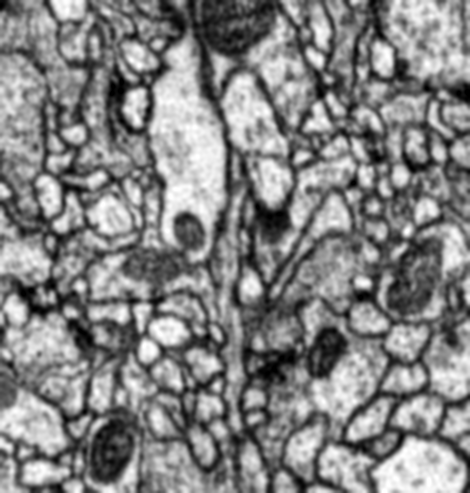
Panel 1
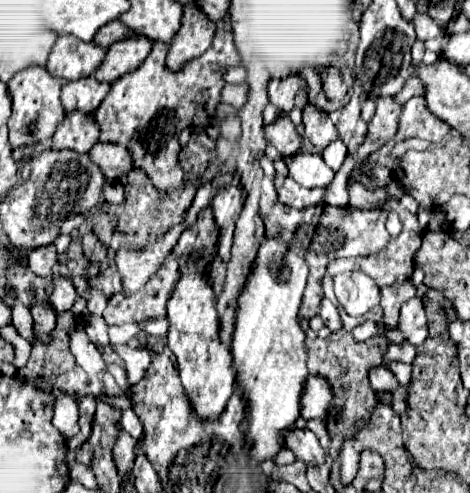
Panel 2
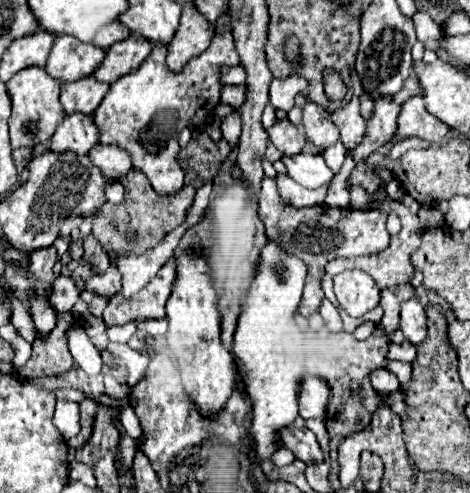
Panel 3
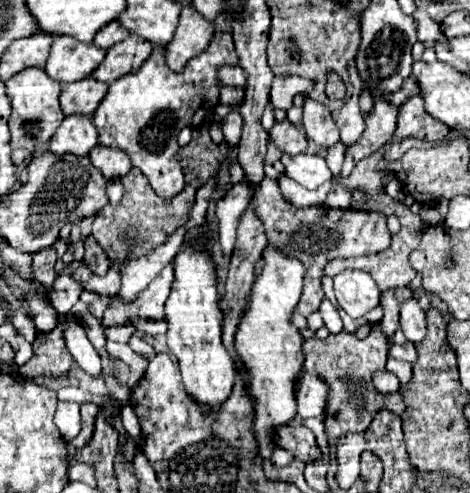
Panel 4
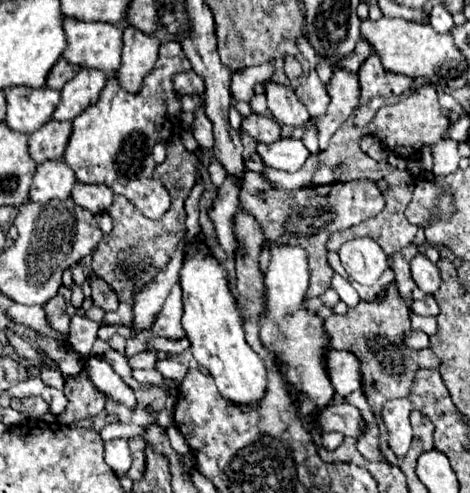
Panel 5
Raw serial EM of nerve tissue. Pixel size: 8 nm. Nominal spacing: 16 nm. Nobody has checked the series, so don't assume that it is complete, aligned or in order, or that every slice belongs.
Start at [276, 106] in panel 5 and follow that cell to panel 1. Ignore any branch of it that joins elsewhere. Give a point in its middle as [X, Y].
[167, 372]

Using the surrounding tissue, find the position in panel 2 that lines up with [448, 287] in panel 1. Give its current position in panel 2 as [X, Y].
[29, 180]

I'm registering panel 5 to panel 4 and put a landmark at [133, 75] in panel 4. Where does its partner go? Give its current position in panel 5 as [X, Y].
[93, 106]

